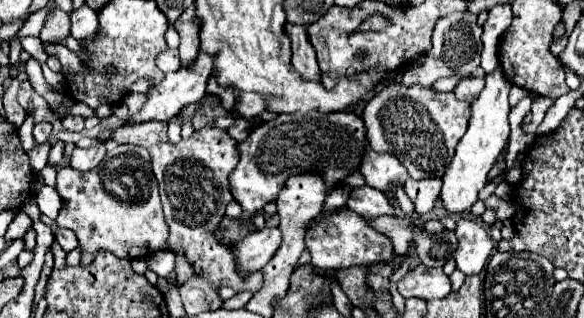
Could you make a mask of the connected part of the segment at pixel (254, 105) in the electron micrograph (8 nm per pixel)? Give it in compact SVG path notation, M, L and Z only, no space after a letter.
M241 92L237 94L237 112L245 118L259 116L267 110L267 100L257 92Z

